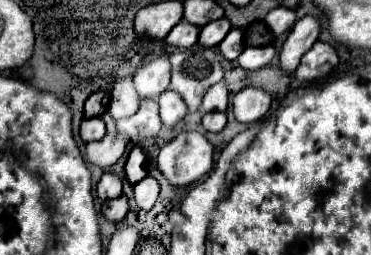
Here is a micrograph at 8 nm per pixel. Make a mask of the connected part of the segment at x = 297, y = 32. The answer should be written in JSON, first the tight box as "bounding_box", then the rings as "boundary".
{"bounding_box":[280,16,320,72],"boundary":[[[302,16],[292,26],[282,50],[280,50],[280,68],[286,72],[294,72],[300,64],[304,52],[312,48],[320,34],[320,20],[316,16]]]}

